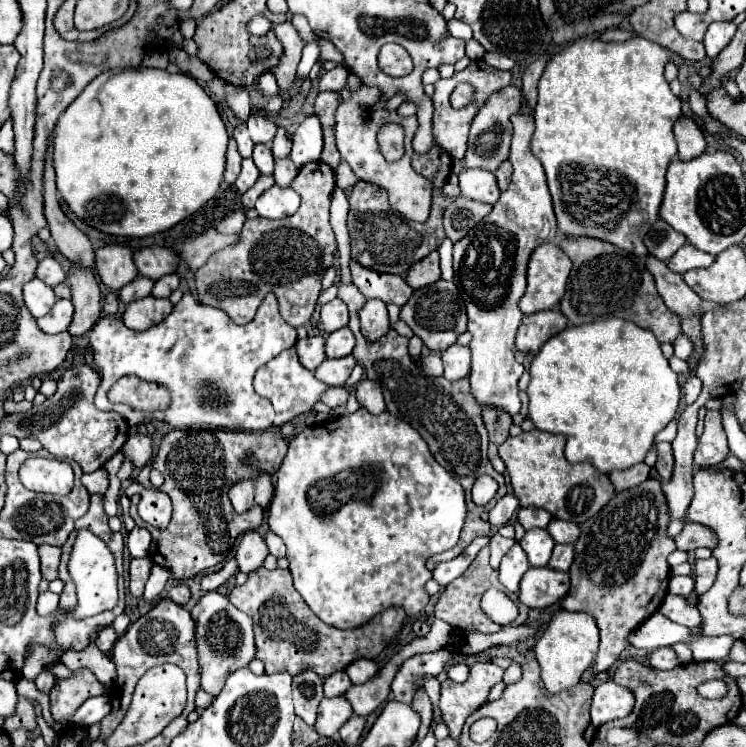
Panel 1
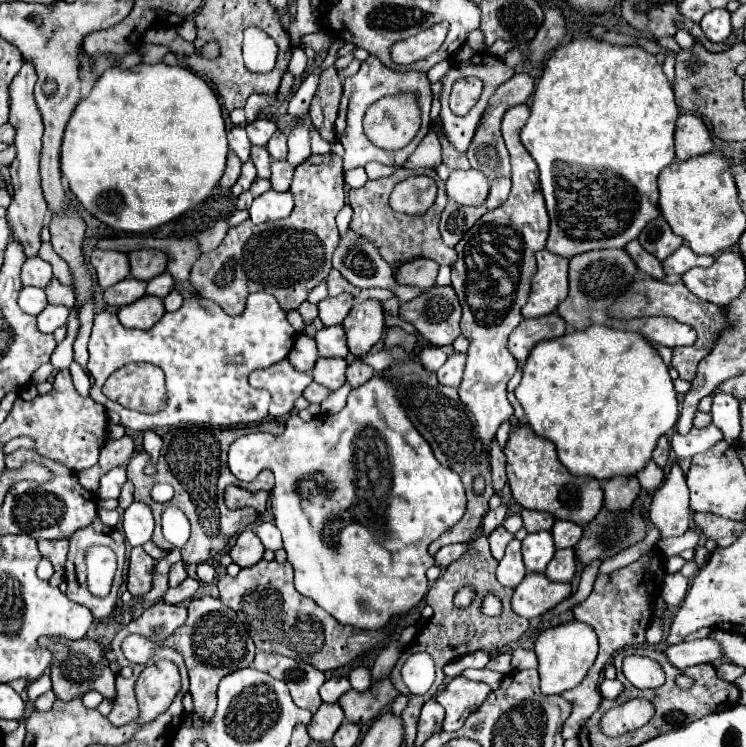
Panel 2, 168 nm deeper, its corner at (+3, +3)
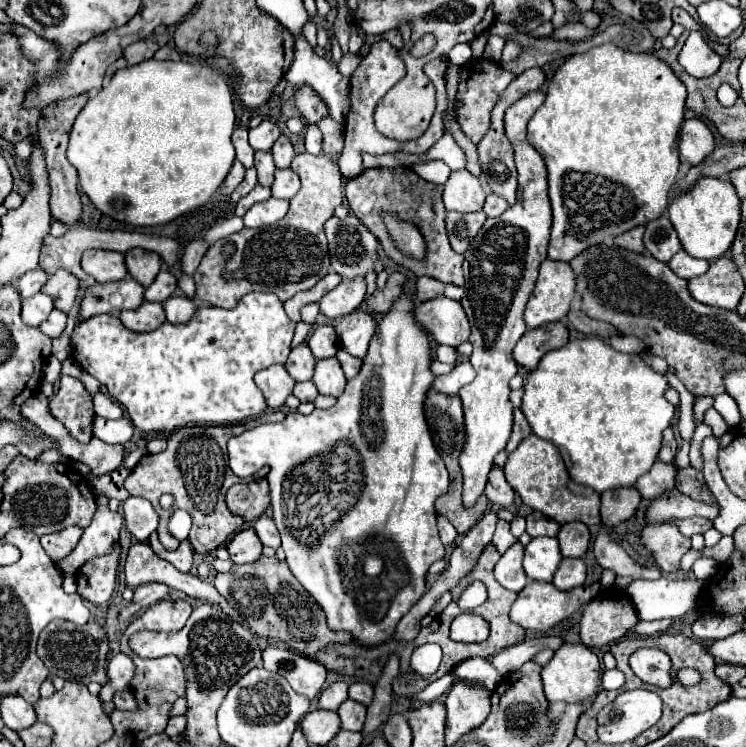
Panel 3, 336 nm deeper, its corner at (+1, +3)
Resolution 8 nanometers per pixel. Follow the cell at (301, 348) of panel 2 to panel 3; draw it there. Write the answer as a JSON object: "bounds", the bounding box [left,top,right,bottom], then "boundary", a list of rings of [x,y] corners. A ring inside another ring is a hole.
{"bounds":[284,343,316,381],"boundary":[[[302,343],[292,349],[284,367],[296,381],[308,381],[308,379],[312,379],[314,365],[316,365],[316,359],[314,359],[310,347],[306,343]]]}

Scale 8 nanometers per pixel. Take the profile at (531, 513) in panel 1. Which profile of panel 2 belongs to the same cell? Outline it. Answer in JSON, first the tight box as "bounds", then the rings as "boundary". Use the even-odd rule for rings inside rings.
{"bounds":[522,511,554,533],"boundary":[[[522,511],[524,527],[528,533],[538,533],[538,531],[550,531],[554,525],[554,517],[546,511]]]}

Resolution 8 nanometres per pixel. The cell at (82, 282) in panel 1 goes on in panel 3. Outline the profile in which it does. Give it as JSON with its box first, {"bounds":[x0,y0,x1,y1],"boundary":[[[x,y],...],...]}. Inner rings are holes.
{"bounds":[38,95,86,227],"boundary":[[[80,95],[76,99],[66,99],[66,101],[58,101],[58,103],[50,103],[38,121],[38,137],[40,143],[44,147],[44,155],[46,155],[46,169],[48,169],[48,179],[50,179],[50,215],[52,219],[64,223],[66,227],[78,225],[82,219],[82,203],[80,203],[80,195],[78,195],[78,177],[76,177],[76,169],[74,165],[66,159],[66,149],[68,149],[68,137],[74,125],[74,119],[78,117],[80,109],[86,105],[86,95]]]}

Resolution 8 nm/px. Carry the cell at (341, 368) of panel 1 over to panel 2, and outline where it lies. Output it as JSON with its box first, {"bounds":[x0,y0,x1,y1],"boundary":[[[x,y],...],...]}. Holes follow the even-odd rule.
{"bounds":[312,359,346,391],"boundary":[[[318,359],[312,369],[312,379],[330,391],[340,389],[346,383],[346,359]]]}

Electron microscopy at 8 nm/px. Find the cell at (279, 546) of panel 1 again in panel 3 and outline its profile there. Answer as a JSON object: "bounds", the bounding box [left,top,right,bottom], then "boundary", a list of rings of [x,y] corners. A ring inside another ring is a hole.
{"bounds":[254,515,280,549],"boundary":[[[262,515],[260,519],[256,519],[254,521],[254,531],[258,533],[258,537],[260,537],[260,541],[264,545],[274,547],[274,549],[280,547],[280,533],[278,533],[278,529],[276,529],[276,525],[274,525],[274,521],[270,517]]]}

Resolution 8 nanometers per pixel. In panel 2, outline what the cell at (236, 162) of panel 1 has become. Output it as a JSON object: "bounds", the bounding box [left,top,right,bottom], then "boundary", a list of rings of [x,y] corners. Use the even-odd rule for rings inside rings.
{"bounds":[220,151,242,187],"boundary":[[[230,151],[228,153],[228,165],[226,165],[226,171],[224,171],[222,179],[220,179],[220,185],[222,187],[232,187],[236,183],[238,175],[240,175],[240,167],[242,167],[240,159],[234,155],[234,151]]]}

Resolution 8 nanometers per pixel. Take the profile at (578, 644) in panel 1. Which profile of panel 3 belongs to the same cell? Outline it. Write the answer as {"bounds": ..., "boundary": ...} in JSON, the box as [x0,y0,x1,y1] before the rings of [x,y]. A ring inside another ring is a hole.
{"bounds":[542,643,600,703],"boundary":[[[564,643],[560,649],[554,651],[552,661],[542,669],[544,693],[550,703],[554,701],[586,701],[598,691],[600,685],[600,661],[594,651],[590,651],[582,643]]]}

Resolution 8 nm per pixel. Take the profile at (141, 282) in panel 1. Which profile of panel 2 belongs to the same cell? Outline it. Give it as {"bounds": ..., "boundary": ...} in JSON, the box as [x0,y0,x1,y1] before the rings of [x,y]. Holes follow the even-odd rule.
{"bounds":[104,277,146,307],"boundary":[[[126,277],[104,291],[104,301],[110,307],[124,307],[124,305],[130,305],[130,303],[138,301],[140,297],[144,297],[144,291],[146,291],[144,281],[138,281],[134,277]]]}

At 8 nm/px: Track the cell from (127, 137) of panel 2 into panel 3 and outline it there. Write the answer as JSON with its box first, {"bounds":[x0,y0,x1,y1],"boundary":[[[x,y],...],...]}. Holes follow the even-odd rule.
{"bounds":[68,61,234,227],"boundary":[[[144,61],[140,65],[132,65],[132,67],[124,67],[118,69],[112,75],[112,81],[94,97],[90,99],[84,109],[80,111],[80,115],[76,117],[76,123],[72,127],[70,133],[70,147],[68,147],[68,161],[76,167],[78,171],[78,181],[82,191],[90,197],[90,201],[96,205],[96,209],[100,209],[104,215],[120,221],[120,223],[130,223],[134,227],[150,227],[150,225],[164,225],[170,223],[172,219],[176,219],[178,215],[204,205],[210,195],[222,185],[224,177],[228,175],[232,161],[234,161],[234,145],[230,141],[230,135],[234,131],[234,107],[232,107],[232,93],[228,87],[226,77],[206,65],[206,63],[198,63],[198,61]]]}

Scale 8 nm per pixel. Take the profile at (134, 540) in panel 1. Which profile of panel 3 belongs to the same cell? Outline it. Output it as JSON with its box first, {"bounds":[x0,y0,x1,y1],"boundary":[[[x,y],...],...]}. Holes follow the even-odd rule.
{"bounds":[123,496,158,535],"boundary":[[[130,496],[123,503],[124,519],[126,527],[130,521],[130,527],[136,531],[136,535],[152,535],[158,527],[158,513],[154,511],[152,503],[148,503],[144,497]]]}

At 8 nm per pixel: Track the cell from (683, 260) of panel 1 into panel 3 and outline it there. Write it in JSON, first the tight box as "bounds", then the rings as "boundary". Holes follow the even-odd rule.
{"bounds":[668,249,710,279],"boundary":[[[680,249],[668,263],[668,267],[678,275],[678,277],[684,277],[684,279],[694,279],[702,273],[708,271],[710,263],[704,261],[704,259],[696,259],[692,255],[688,255],[684,249]]]}

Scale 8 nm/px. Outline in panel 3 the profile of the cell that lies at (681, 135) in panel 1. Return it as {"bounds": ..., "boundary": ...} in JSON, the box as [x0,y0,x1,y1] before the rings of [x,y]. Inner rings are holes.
{"bounds":[680,117,714,165],"boundary":[[[698,117],[686,119],[680,131],[680,161],[698,165],[714,149],[714,135]]]}

